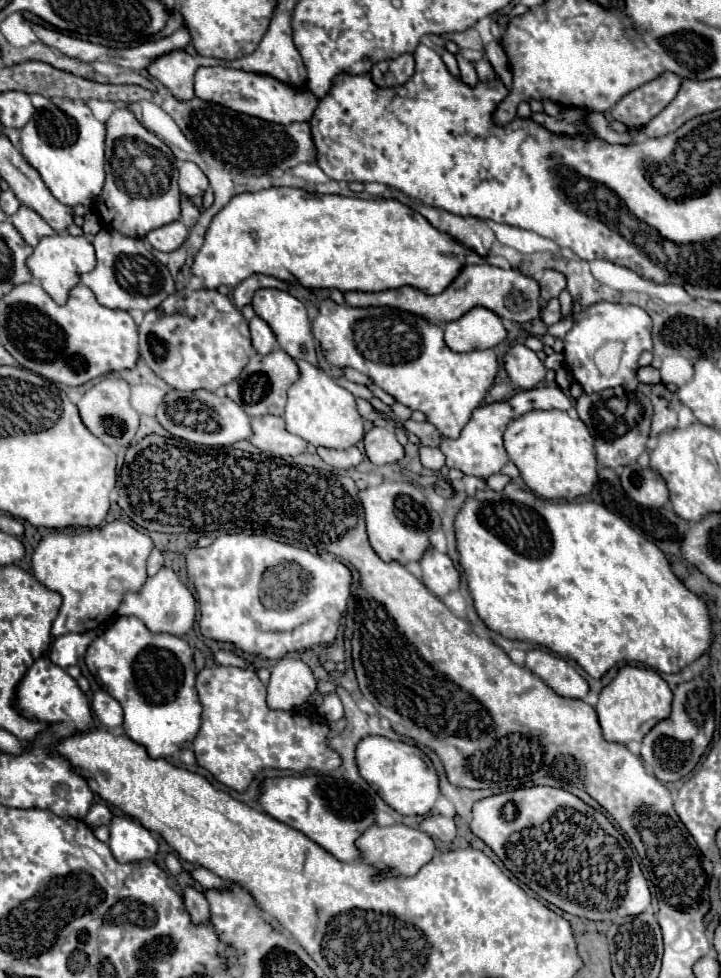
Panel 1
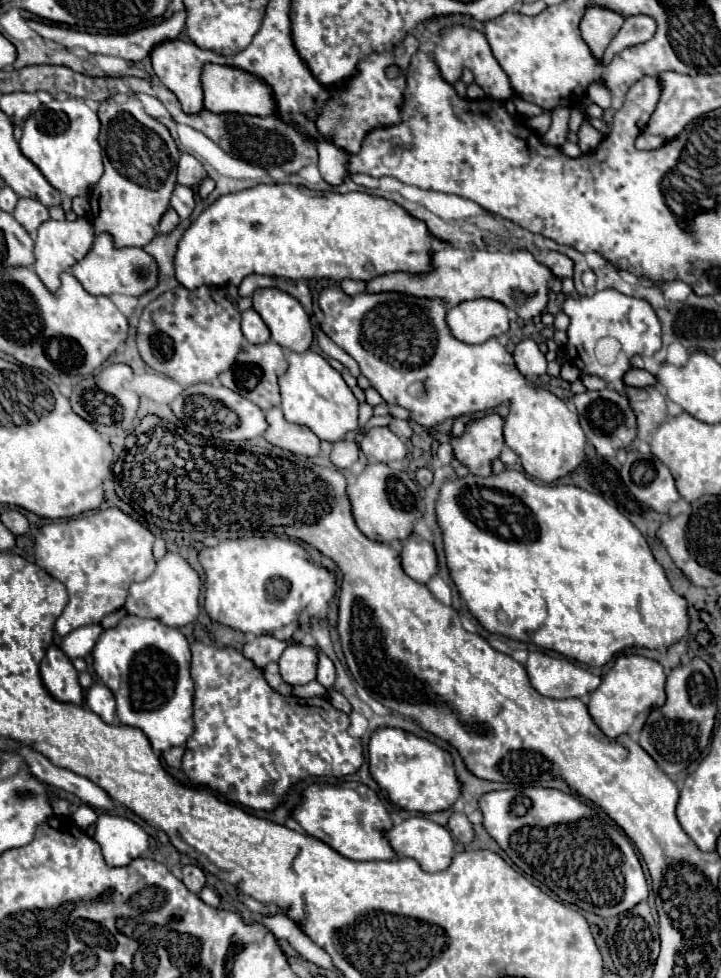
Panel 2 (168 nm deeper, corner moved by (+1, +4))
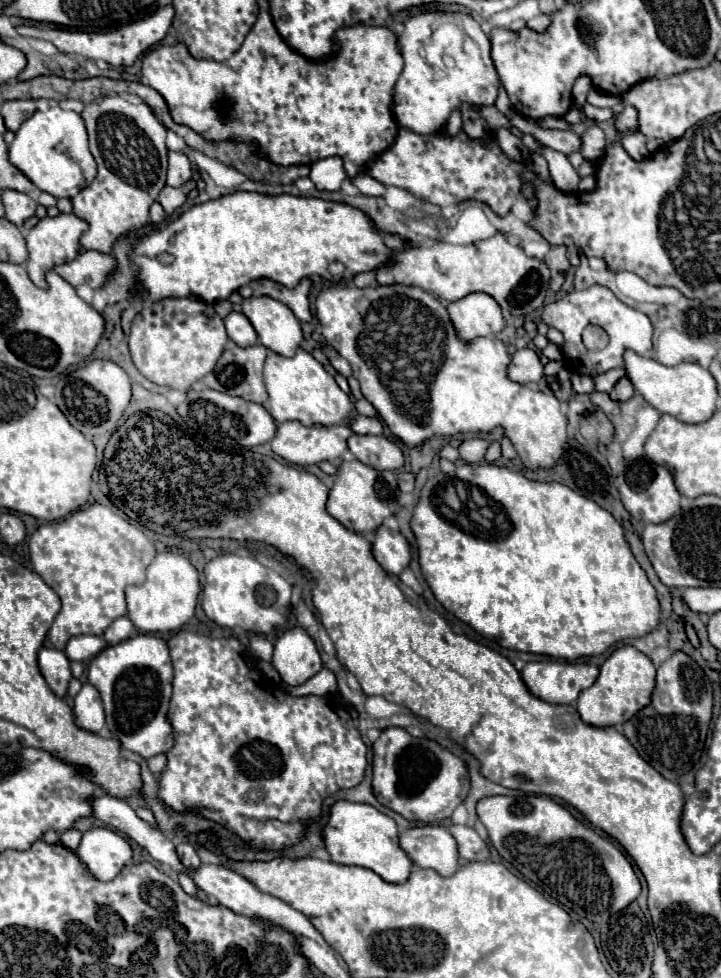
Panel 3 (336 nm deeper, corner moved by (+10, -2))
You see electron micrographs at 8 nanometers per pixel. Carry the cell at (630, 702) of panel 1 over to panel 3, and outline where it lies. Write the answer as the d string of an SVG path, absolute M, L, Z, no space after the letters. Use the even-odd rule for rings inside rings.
M620 646L600 666L600 674L596 682L584 692L580 692L576 706L578 714L590 726L598 726L598 728L620 726L650 704L654 692L654 678L656 678L656 668L648 656L644 656L632 646Z

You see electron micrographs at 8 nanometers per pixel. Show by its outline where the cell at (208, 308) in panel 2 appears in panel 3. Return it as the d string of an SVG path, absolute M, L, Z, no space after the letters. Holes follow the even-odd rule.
M162 298L146 304L142 312L134 318L128 338L130 354L136 368L154 384L176 388L176 390L188 390L192 384L196 384L208 372L212 372L212 368L216 366L218 358L226 348L226 342L228 342L228 334L224 328L224 320L216 314L212 304L202 302L198 298Z

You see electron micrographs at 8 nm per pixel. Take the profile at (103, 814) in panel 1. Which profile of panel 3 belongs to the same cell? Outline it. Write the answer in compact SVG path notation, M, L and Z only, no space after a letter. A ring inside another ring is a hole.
M70 828L60 834L60 844L64 844L70 850L76 850L80 844L80 838L82 838L82 832L78 828Z

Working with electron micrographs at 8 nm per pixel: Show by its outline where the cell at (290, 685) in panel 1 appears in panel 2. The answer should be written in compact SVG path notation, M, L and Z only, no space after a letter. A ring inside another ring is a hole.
M289 644L279 658L279 670L287 684L307 684L317 676L317 650L305 644Z

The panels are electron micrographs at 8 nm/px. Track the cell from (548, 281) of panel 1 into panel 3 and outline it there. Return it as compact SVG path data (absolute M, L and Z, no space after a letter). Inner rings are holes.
M554 246L554 248L544 256L544 264L546 264L552 272L564 272L564 270L568 270L570 264L568 264L564 252L566 252L566 246Z

